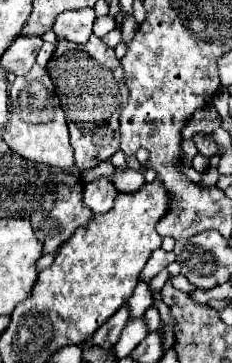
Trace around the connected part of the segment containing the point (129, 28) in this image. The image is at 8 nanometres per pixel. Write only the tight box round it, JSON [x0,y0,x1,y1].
[121,16,139,44]

